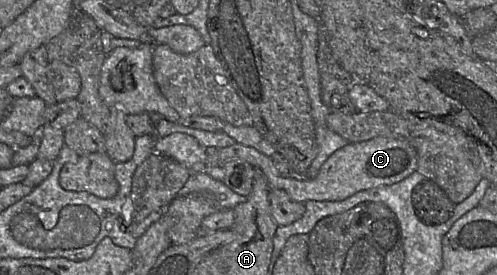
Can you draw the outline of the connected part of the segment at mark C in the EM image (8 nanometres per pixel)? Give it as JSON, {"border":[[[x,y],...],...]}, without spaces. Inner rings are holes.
{"border":[[[387,137],[346,144],[329,156],[316,177],[307,180],[283,177],[268,156],[241,143],[220,148],[218,155],[221,163],[233,159],[250,163],[263,173],[270,189],[284,190],[292,200],[301,203],[310,200],[341,201],[361,190],[397,183],[417,170],[415,148],[405,140]]]}

